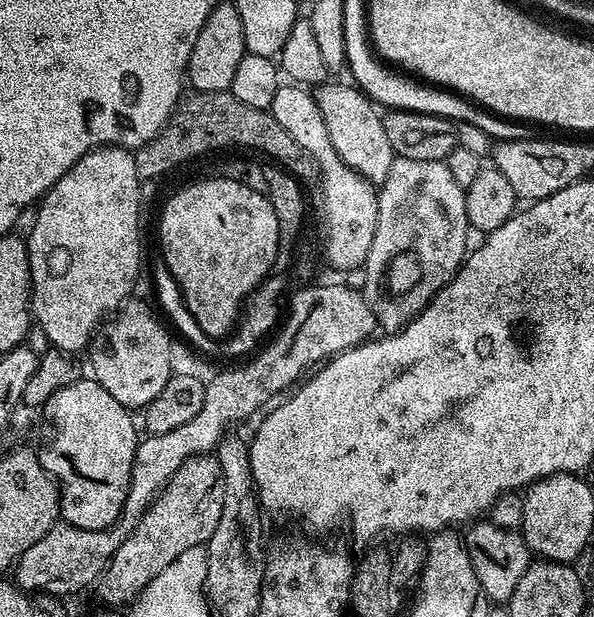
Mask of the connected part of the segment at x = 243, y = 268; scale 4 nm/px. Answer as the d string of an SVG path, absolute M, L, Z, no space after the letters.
M218 178L197 180L179 189L161 212L160 259L177 280L191 318L199 322L199 330L214 342L224 341L236 327L246 301L274 271L273 263L280 252L279 218L275 218L275 210L271 210L268 195L256 193L242 182Z

